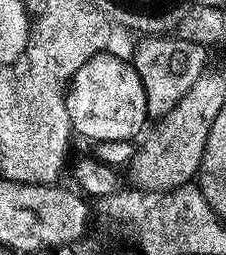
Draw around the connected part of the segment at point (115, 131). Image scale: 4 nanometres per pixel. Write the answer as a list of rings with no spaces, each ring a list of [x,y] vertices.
[[[113,51],[98,52],[68,82],[66,89],[66,105],[68,106],[68,118],[71,129],[82,136],[87,136],[91,142],[108,139],[128,139],[133,141],[136,134],[142,128],[142,123],[148,120],[146,114],[146,99],[144,98],[144,88],[140,82],[140,76],[136,74],[133,63],[129,59],[121,60],[118,56],[113,56]]]

